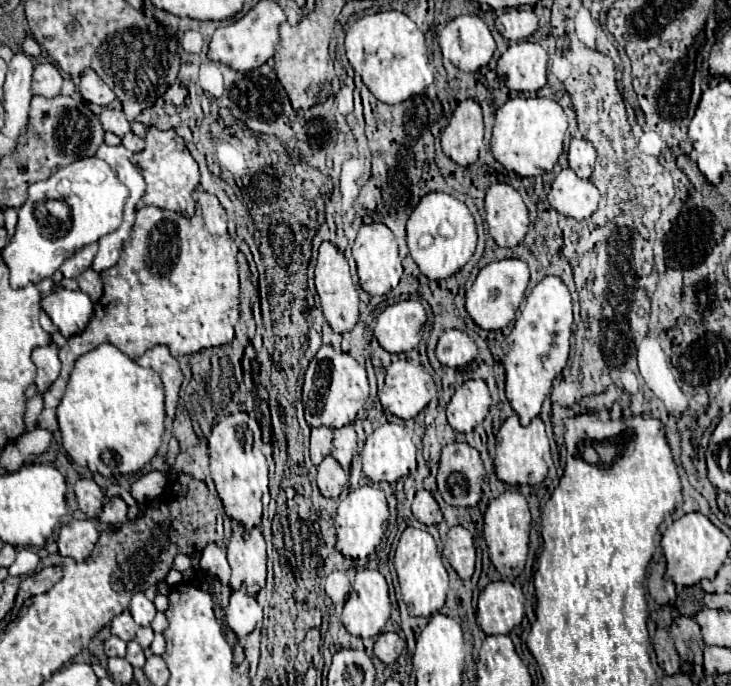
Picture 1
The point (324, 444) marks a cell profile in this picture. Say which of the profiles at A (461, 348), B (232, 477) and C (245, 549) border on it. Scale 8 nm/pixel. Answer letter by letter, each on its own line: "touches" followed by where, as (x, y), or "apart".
A: apart
B: apart
C: apart

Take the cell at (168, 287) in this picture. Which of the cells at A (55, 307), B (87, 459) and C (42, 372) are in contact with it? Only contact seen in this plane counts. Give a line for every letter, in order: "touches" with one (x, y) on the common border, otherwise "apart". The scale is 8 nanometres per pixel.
A: touches (86, 325)
B: touches (72, 369)
C: touches (59, 372)

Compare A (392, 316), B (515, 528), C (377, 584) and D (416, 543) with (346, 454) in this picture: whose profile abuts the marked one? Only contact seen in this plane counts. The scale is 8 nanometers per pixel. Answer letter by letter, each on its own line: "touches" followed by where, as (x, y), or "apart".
A: apart
B: apart
C: apart
D: apart

